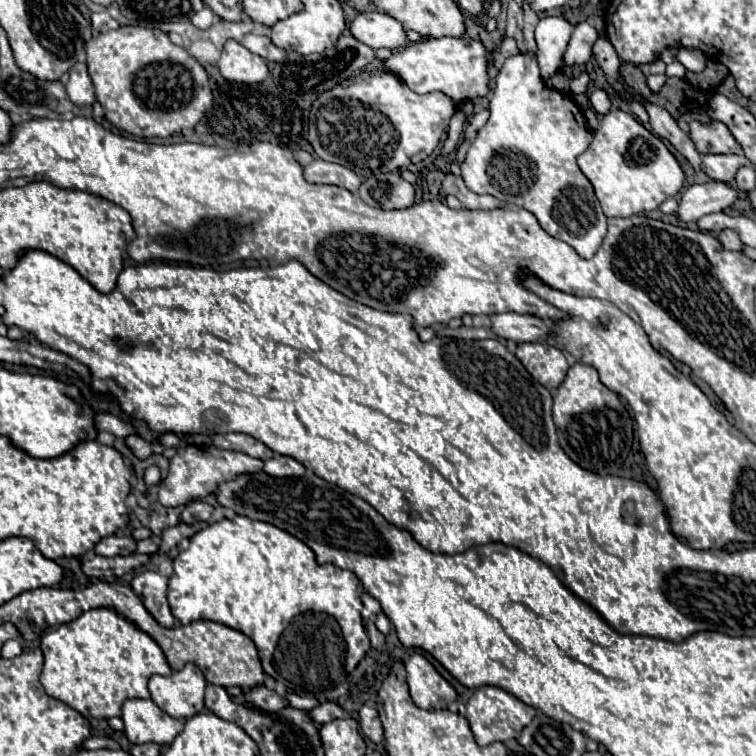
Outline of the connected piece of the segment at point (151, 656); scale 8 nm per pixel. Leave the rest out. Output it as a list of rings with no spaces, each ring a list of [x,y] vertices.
[[[104,607],[86,611],[78,619],[46,631],[40,647],[44,653],[40,683],[46,693],[68,703],[84,717],[94,719],[120,717],[126,699],[150,699],[148,679],[154,673],[172,673],[162,649],[152,637]]]

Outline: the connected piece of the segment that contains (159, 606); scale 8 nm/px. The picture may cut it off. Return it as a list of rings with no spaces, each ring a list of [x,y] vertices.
[[[144,571],[136,575],[130,583],[134,593],[142,599],[144,607],[152,613],[152,617],[164,625],[164,627],[174,627],[176,619],[170,613],[168,601],[166,601],[166,589],[168,589],[168,579],[162,577],[156,571]]]

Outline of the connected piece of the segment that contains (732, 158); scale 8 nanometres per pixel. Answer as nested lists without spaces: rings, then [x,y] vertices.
[[[704,155],[702,171],[714,181],[732,183],[736,171],[746,165],[750,165],[750,161],[744,155]]]

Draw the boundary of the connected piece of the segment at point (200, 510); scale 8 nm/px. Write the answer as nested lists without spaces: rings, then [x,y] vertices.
[[[194,501],[194,503],[190,503],[190,505],[186,505],[186,507],[184,507],[180,521],[184,521],[184,523],[208,521],[208,519],[210,519],[210,515],[212,515],[212,511],[214,511],[214,507],[212,507],[212,505],[204,503],[204,501]]]

